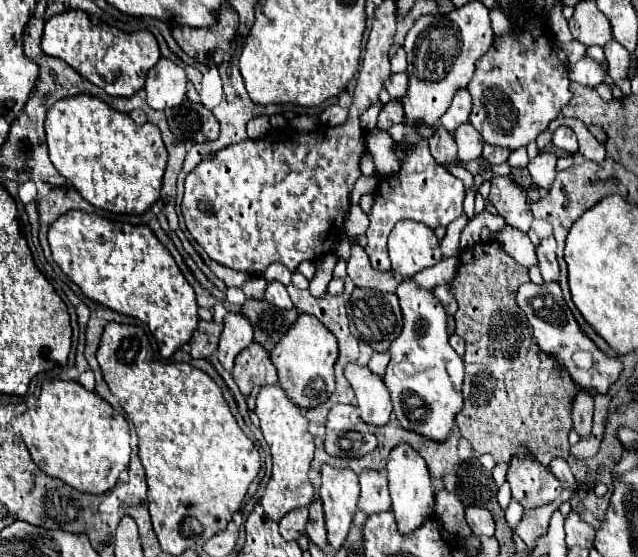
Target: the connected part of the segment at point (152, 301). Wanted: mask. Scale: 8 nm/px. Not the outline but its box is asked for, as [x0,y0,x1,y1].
[49,211,197,357]

